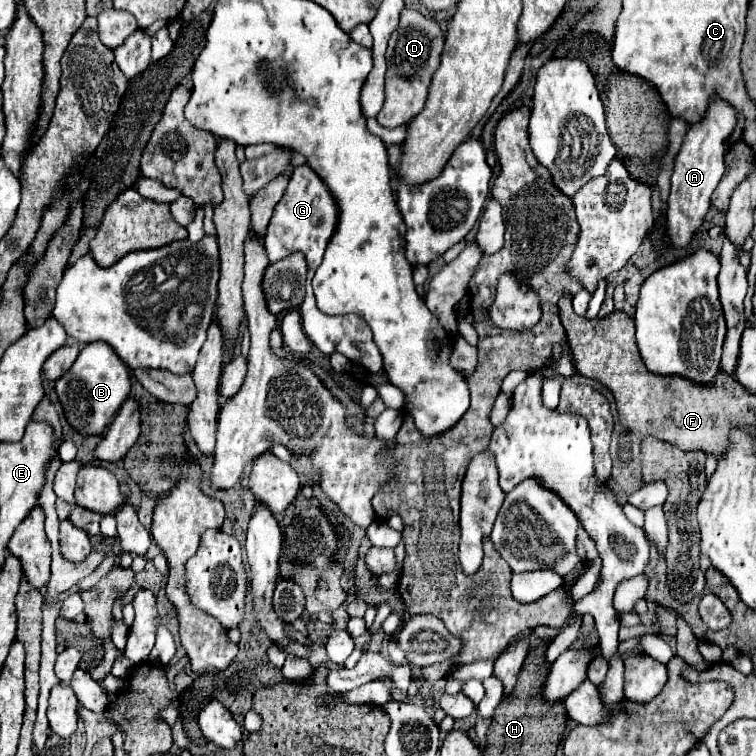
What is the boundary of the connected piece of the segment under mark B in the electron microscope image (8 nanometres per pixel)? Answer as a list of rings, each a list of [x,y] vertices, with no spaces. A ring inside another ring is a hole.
[[[88,343],[74,365],[56,381],[56,393],[72,429],[80,435],[104,435],[116,411],[130,393],[128,365],[106,343]]]

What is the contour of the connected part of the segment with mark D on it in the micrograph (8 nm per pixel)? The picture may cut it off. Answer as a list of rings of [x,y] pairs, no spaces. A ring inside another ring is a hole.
[[[402,9],[400,15],[400,25],[390,37],[388,51],[386,51],[386,99],[382,111],[376,115],[378,123],[384,127],[398,127],[414,119],[422,109],[428,99],[432,75],[440,65],[440,55],[444,49],[444,33],[438,25],[436,19],[420,15],[418,11]],[[412,13],[412,15],[410,15]]]

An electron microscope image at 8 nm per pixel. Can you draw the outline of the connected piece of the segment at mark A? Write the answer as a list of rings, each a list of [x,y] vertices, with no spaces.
[[[710,97],[710,107],[706,113],[688,125],[684,135],[680,153],[674,161],[674,173],[670,179],[670,197],[668,197],[668,235],[676,247],[684,247],[690,243],[694,231],[702,225],[702,219],[710,207],[710,197],[724,175],[724,153],[726,139],[734,131],[734,123],[738,123],[738,113],[734,107],[722,97]]]

